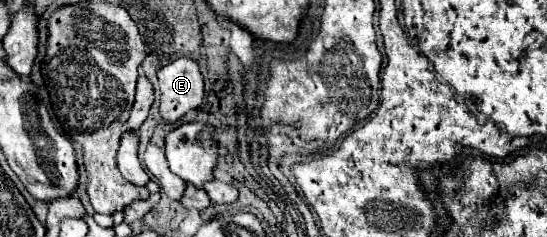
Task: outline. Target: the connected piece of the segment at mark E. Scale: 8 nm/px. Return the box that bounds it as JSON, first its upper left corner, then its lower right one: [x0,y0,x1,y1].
[159,58,205,122]

